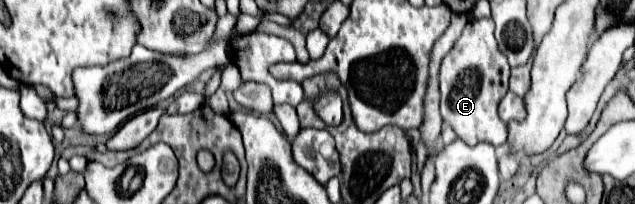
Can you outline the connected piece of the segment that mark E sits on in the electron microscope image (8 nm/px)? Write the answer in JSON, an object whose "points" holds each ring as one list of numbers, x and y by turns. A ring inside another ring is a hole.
{"points":[[492,18,468,22,440,66,440,114,468,146,476,146,476,142,490,142,494,146,506,144,508,130,496,110,500,98,508,92,508,78,510,66,506,56,498,50]]}

